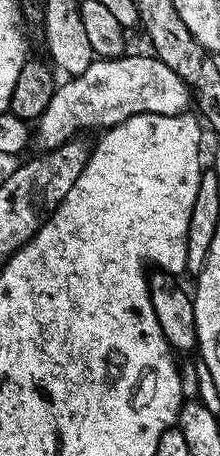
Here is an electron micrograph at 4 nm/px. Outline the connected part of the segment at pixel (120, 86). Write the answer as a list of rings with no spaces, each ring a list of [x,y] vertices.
[[[125,53],[118,59],[96,57],[84,73],[65,78],[57,86],[50,105],[46,105],[46,113],[35,124],[34,147],[37,152],[53,151],[84,133],[80,131],[99,132],[135,115],[182,115],[193,99],[182,77],[151,53]]]

